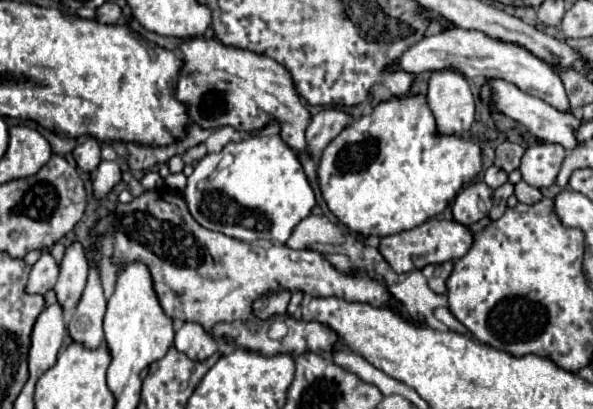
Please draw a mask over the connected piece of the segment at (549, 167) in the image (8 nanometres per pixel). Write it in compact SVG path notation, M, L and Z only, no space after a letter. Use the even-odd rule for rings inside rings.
M556 143L528 145L520 165L522 179L538 189L550 187L560 173L560 165L564 157L566 157L566 149L562 145Z

